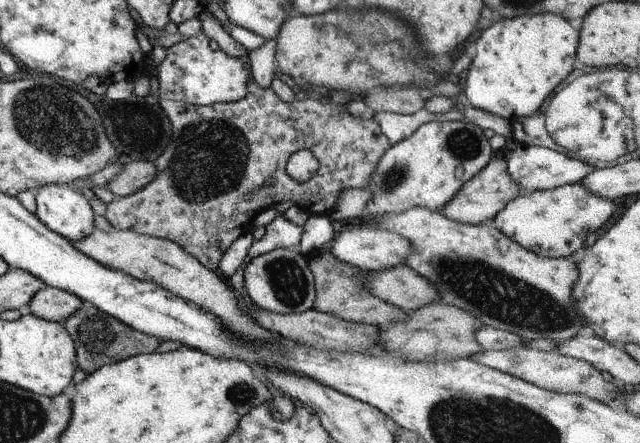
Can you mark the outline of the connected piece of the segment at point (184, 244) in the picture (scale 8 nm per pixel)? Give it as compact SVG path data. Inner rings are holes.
M250 76L246 96L238 102L212 105L191 105L160 99L166 118L170 120L172 138L164 152L153 161L154 180L138 192L116 197L107 204L104 217L118 230L130 230L143 235L175 242L206 268L217 272L224 252L242 234L249 232L256 216L272 205L289 202L306 214L329 215L338 198L350 189L365 189L378 161L390 148L390 142L376 120L352 116L347 105L328 100L314 100L304 94L293 102L284 102L272 90L262 88ZM299 150L310 150L320 168L308 182L292 180L286 170L290 156Z

